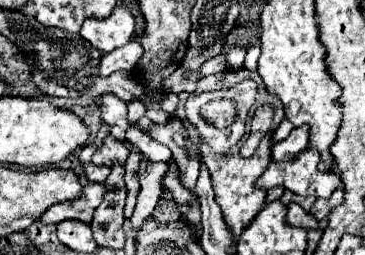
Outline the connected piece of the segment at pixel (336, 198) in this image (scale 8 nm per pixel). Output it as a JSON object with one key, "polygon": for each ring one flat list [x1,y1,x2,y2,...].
{"polygon":[[337,189,329,199,317,199,315,205,311,207,311,215,321,221,321,219,325,219,329,215,331,209,341,205,341,201,343,201,343,189]]}

